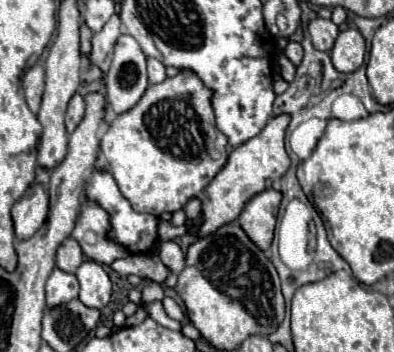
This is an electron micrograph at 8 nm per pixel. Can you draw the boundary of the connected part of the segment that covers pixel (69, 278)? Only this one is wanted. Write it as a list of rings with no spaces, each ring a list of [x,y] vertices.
[[[53,269],[53,273],[49,275],[47,279],[47,285],[45,285],[45,303],[49,309],[53,307],[59,307],[61,303],[67,303],[71,299],[77,297],[77,277],[73,273],[65,273],[61,269]]]

